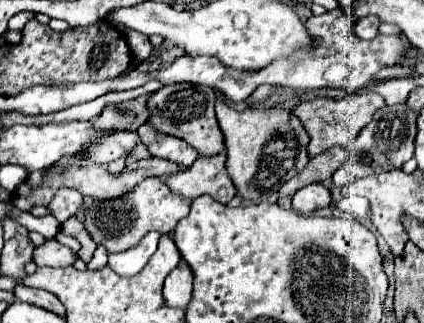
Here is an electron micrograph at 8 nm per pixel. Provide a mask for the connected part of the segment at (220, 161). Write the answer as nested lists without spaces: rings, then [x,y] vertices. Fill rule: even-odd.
[[[225,153],[197,157],[189,169],[169,175],[167,187],[185,199],[211,195],[215,201],[227,205],[237,195],[237,189],[225,169],[225,159]]]

